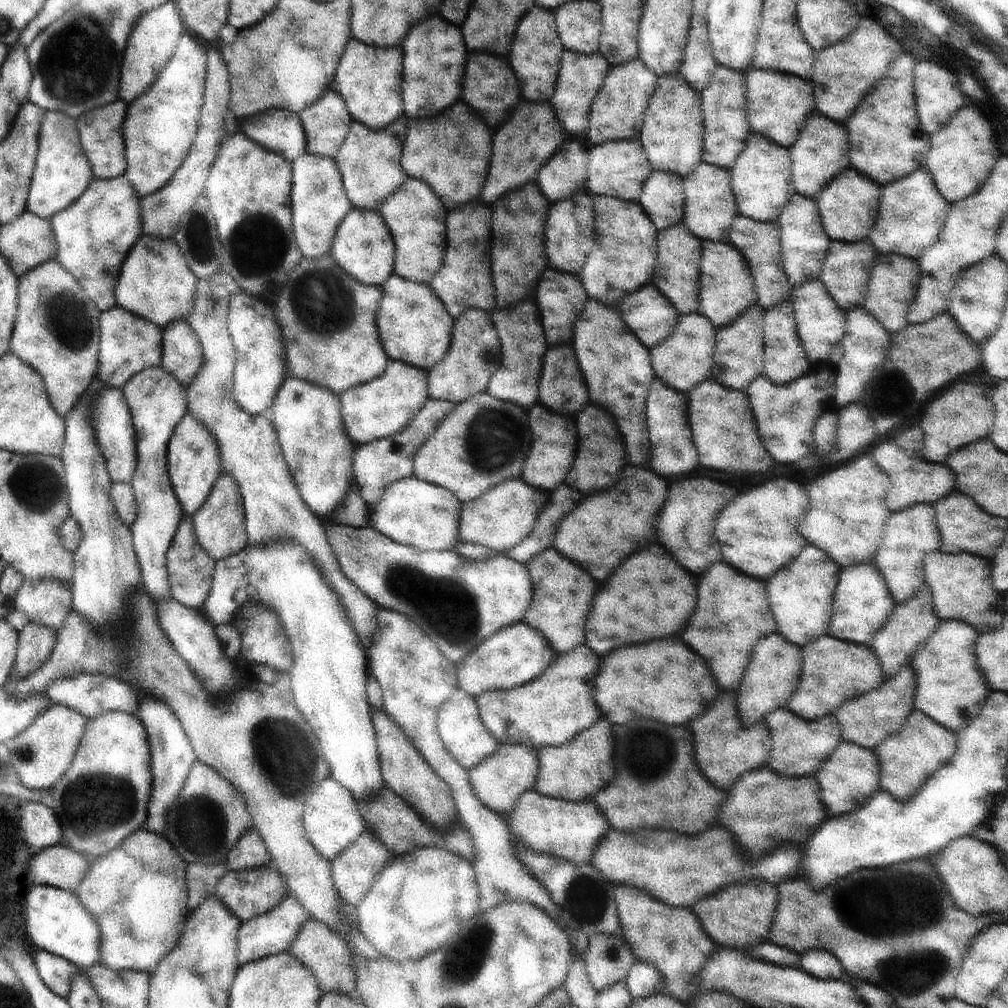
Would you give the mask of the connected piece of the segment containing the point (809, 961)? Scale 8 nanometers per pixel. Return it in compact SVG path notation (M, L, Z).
M810 949L802 954L801 969L816 978L826 980L847 977L841 961L824 949Z

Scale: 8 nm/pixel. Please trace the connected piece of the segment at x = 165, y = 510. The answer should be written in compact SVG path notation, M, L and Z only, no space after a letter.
M164 366L138 373L124 388L137 426L139 465L131 485L139 502L138 520L131 529L143 570L144 586L160 606L170 600L166 553L184 514L167 469L167 448L172 433L186 414L186 388Z

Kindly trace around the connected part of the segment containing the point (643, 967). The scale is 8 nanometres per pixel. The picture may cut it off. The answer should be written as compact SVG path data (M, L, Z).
M638 960L629 970L625 982L629 987L629 993L633 995L634 999L648 998L653 994L666 992L665 980L662 974L650 965Z

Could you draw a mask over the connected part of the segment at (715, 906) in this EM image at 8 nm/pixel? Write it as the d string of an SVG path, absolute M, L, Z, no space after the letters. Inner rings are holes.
M748 881L734 886L726 886L716 894L703 898L692 907L692 911L701 921L706 933L722 948L734 948L738 951L750 952L760 940L764 940L771 932L772 920L776 912L776 888L774 883L764 881Z

